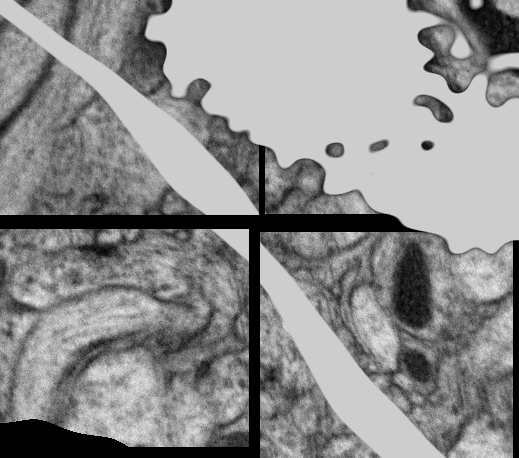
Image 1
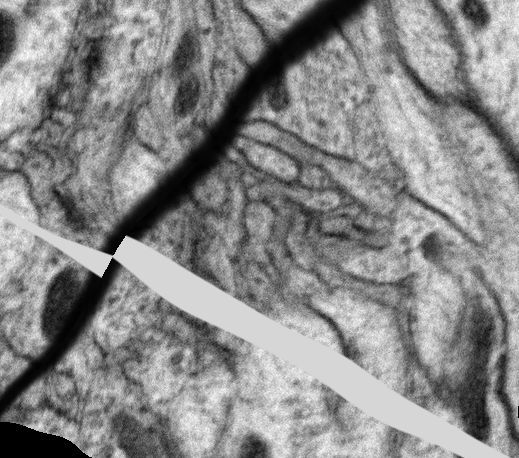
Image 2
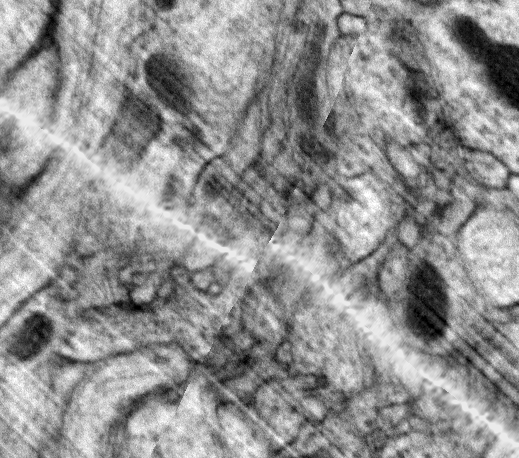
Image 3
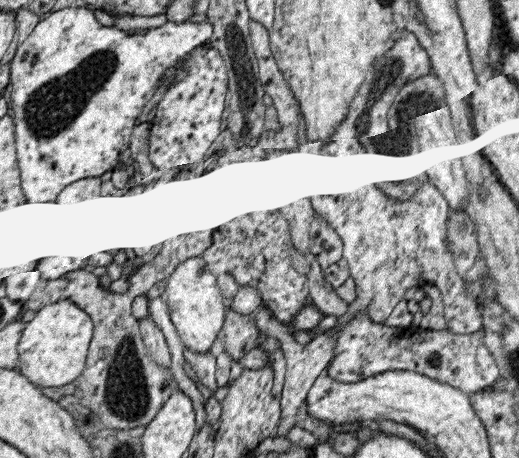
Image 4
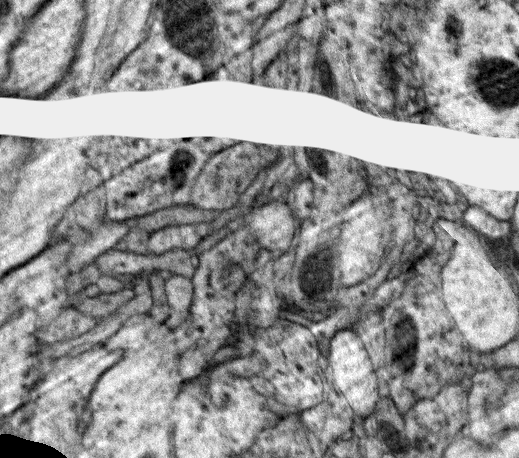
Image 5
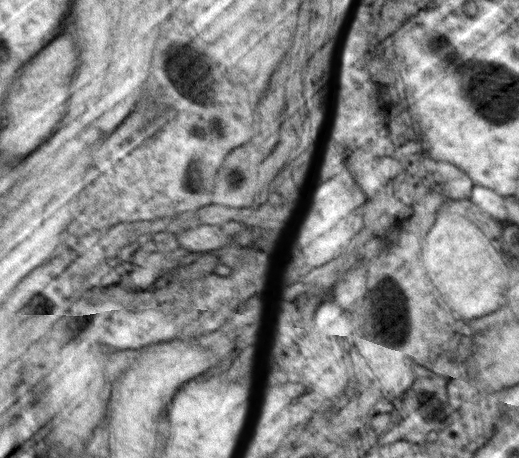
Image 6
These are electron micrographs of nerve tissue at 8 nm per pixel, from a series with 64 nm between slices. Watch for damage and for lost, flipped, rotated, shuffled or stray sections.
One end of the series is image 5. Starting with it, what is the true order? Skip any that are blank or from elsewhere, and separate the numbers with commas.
5, 2, 6, 3, 1, 4

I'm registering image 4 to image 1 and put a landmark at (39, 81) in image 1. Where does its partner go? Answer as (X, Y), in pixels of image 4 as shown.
(482, 161)

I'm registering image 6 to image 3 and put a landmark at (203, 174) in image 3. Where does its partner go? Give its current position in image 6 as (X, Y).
(221, 165)

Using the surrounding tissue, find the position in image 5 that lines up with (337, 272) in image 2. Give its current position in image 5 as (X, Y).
(99, 328)

